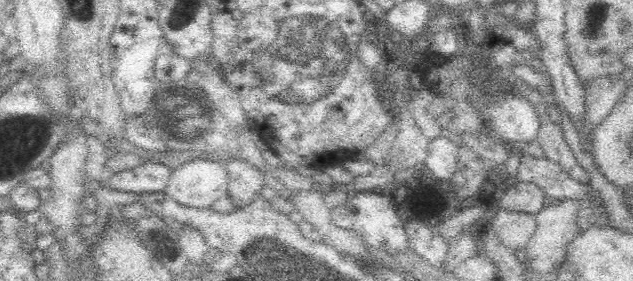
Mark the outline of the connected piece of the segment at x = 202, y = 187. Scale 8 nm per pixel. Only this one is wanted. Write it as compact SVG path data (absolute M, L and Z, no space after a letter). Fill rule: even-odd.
M198 159L174 169L166 186L166 194L180 205L210 209L228 193L226 167L210 159Z

